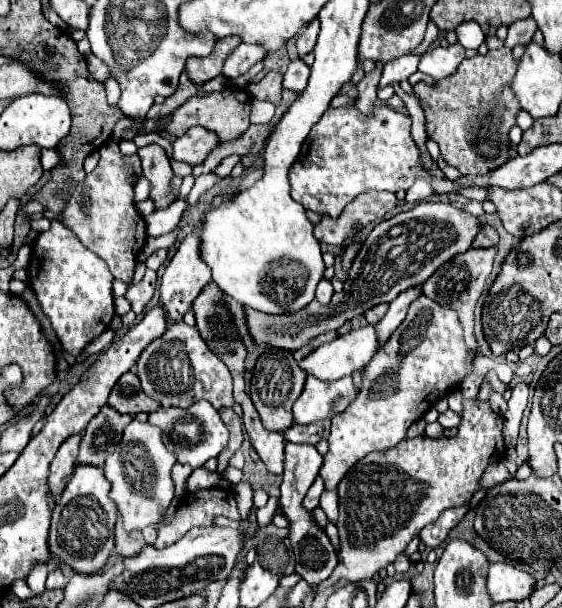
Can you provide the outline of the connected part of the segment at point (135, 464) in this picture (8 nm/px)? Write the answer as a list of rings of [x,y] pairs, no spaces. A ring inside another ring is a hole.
[[[131,420],[131,424],[125,426],[121,444],[117,444],[117,452],[113,452],[105,462],[105,476],[111,482],[109,498],[117,504],[123,528],[127,532],[143,530],[163,520],[173,500],[171,468],[175,462],[177,458],[163,444],[159,428],[139,420]]]

